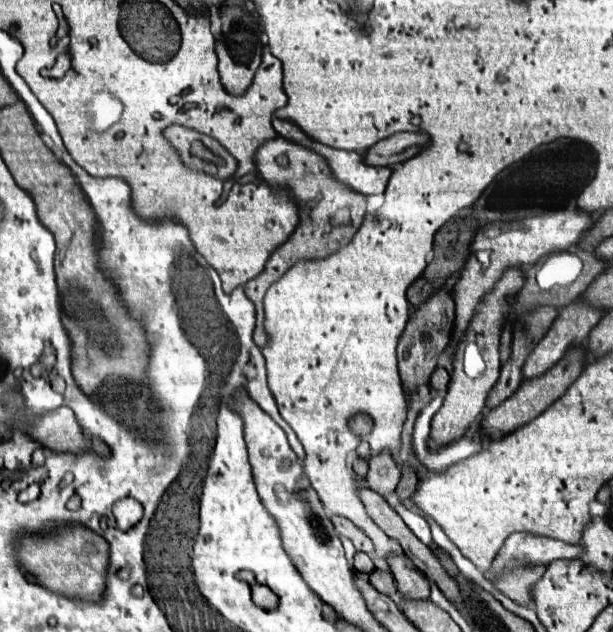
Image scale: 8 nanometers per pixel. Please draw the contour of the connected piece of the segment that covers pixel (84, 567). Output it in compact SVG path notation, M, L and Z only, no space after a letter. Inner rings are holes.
M79 524L71 528L63 528L49 538L25 540L19 550L21 566L27 572L31 572L43 588L57 592L57 594L65 594L69 598L83 598L83 600L93 600L93 602L101 598L103 588L105 588L107 556L109 556L107 542ZM87 544L93 544L97 552L87 554L85 552Z

